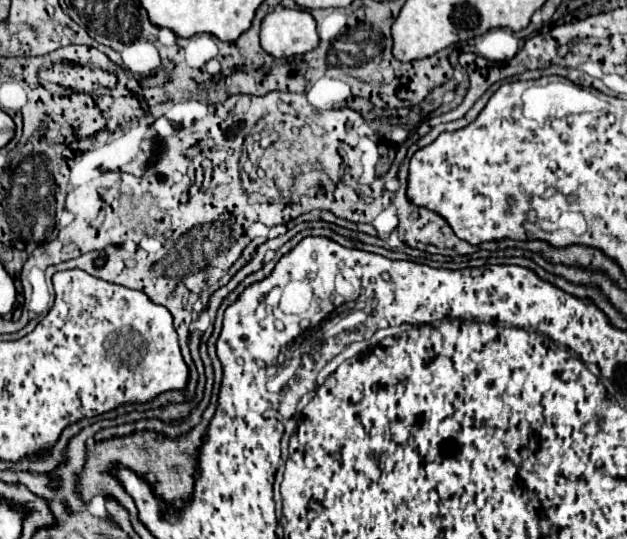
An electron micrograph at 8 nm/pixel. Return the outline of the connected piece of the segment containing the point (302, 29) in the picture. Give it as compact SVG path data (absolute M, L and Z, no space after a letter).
M282 9L280 13L272 11L262 21L260 43L262 43L262 49L272 57L290 57L290 55L308 53L318 45L318 41L320 39L316 33L316 21L308 11L302 11L302 9Z

